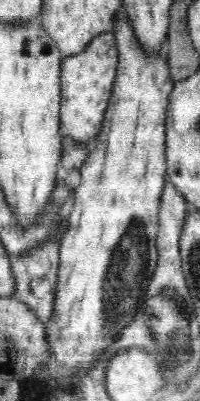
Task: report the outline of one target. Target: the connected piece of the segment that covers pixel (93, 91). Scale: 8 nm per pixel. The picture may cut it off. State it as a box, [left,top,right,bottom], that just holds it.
[60,32,118,144]

